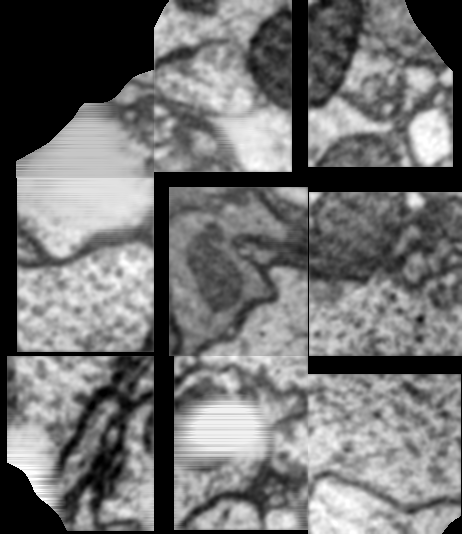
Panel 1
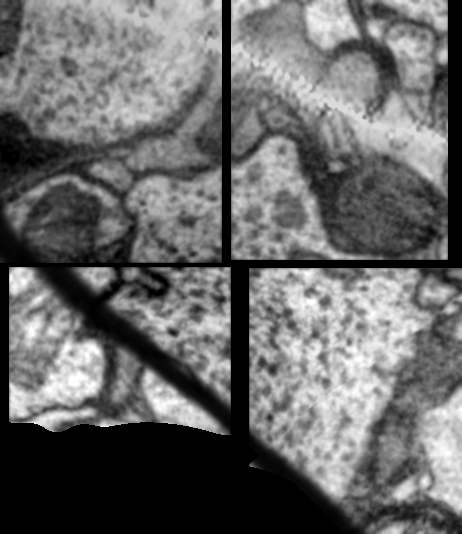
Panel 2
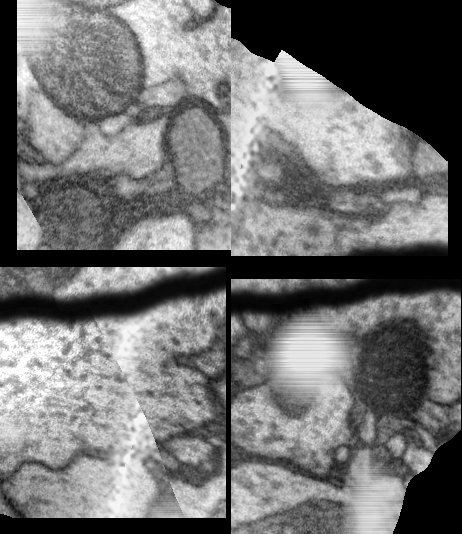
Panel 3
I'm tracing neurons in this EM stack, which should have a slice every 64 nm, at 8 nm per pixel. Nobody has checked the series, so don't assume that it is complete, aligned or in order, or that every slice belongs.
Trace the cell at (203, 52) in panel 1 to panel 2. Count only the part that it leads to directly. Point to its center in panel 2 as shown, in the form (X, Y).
(412, 48)

